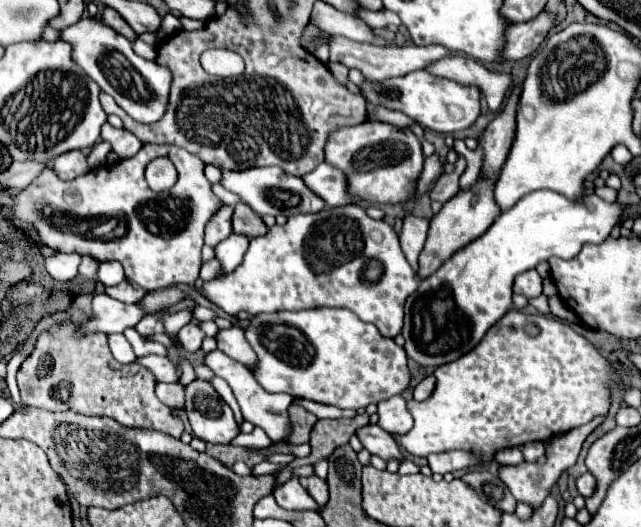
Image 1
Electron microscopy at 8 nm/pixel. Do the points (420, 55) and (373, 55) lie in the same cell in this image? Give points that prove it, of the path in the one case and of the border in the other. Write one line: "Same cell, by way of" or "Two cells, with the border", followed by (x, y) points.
Same cell, by way of (395, 60)

